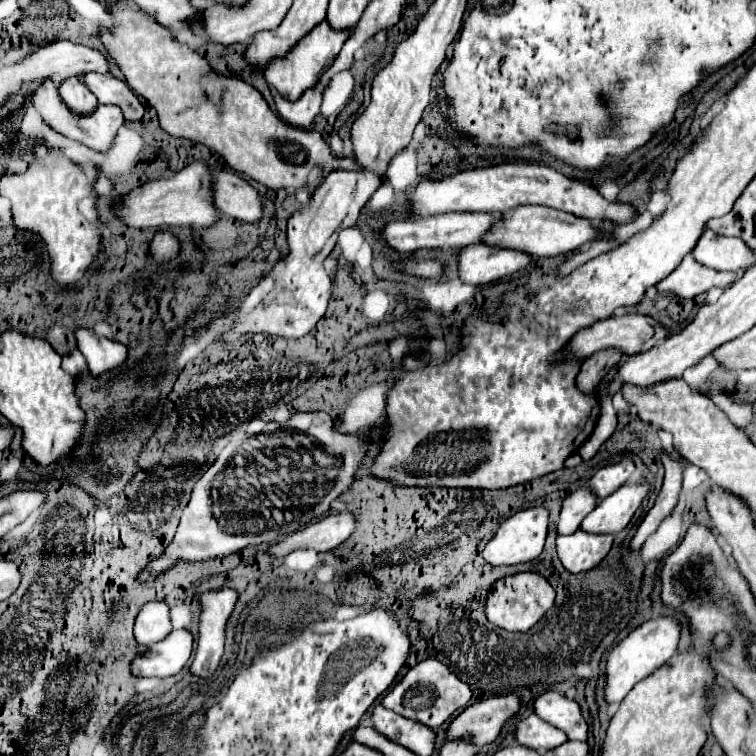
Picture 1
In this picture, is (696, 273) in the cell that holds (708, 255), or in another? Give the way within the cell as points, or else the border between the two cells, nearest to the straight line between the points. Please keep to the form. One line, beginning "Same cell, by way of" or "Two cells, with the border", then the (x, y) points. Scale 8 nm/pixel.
Two cells, with the border (691, 253), (696, 262), (699, 262), (700, 264), (707, 266), (708, 268), (713, 268), (714, 270), (719, 271), (732, 271), (736, 273)

